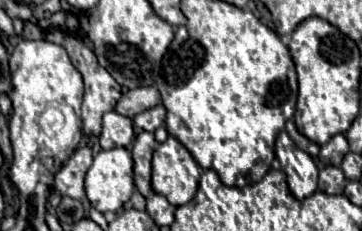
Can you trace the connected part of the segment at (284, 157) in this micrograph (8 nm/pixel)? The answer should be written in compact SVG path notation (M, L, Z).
M280 131L280 135L276 137L274 151L276 151L276 159L280 161L280 167L286 175L288 189L292 191L292 195L296 199L310 197L318 187L318 183L316 183L318 167L316 167L314 159L306 151L298 149L286 131Z

